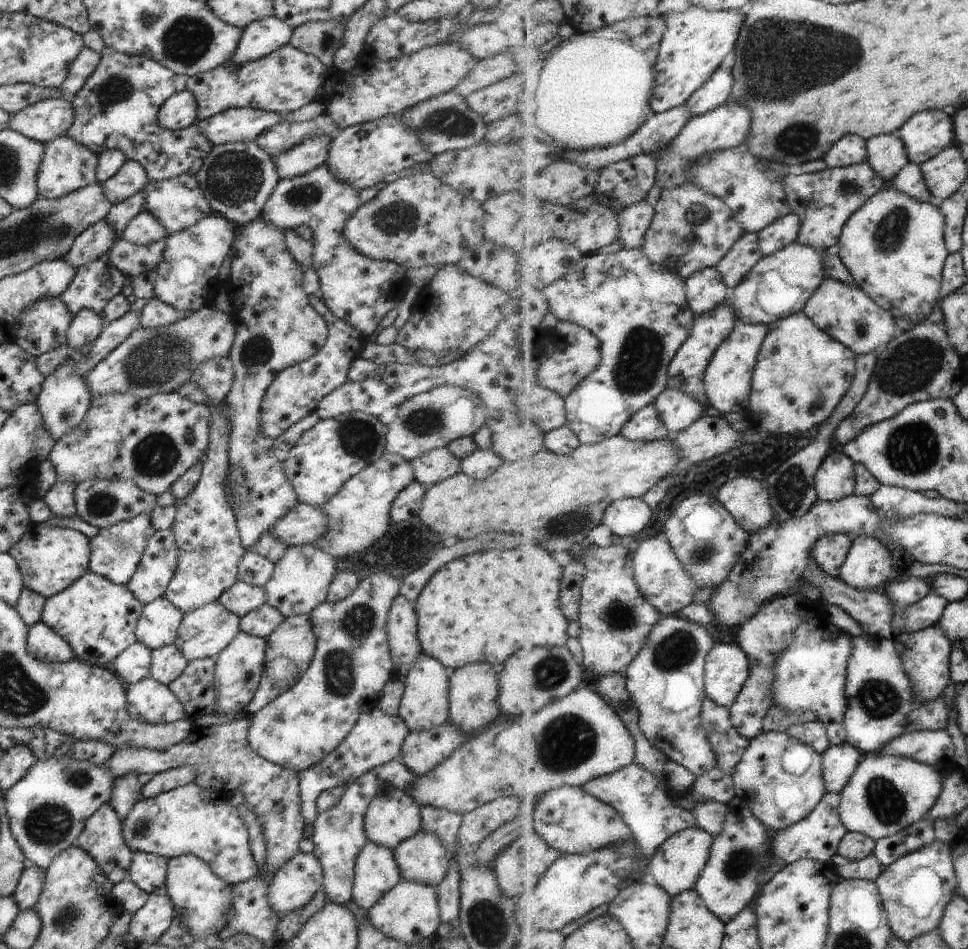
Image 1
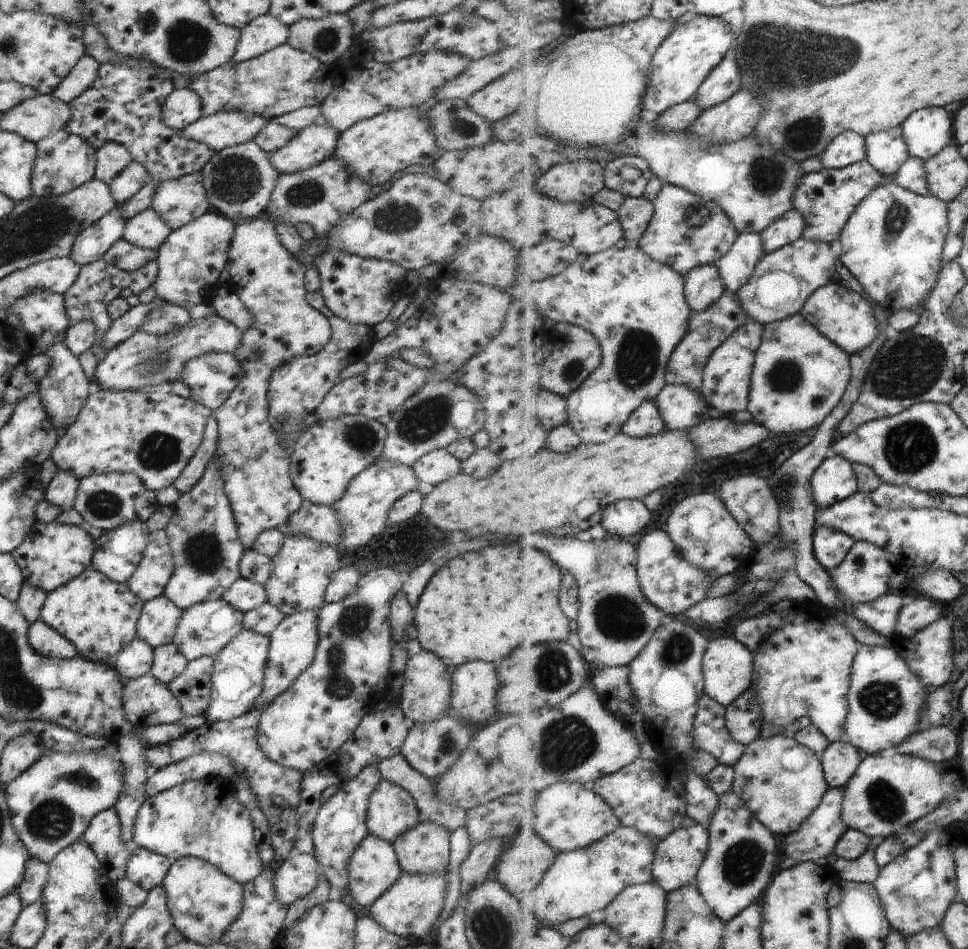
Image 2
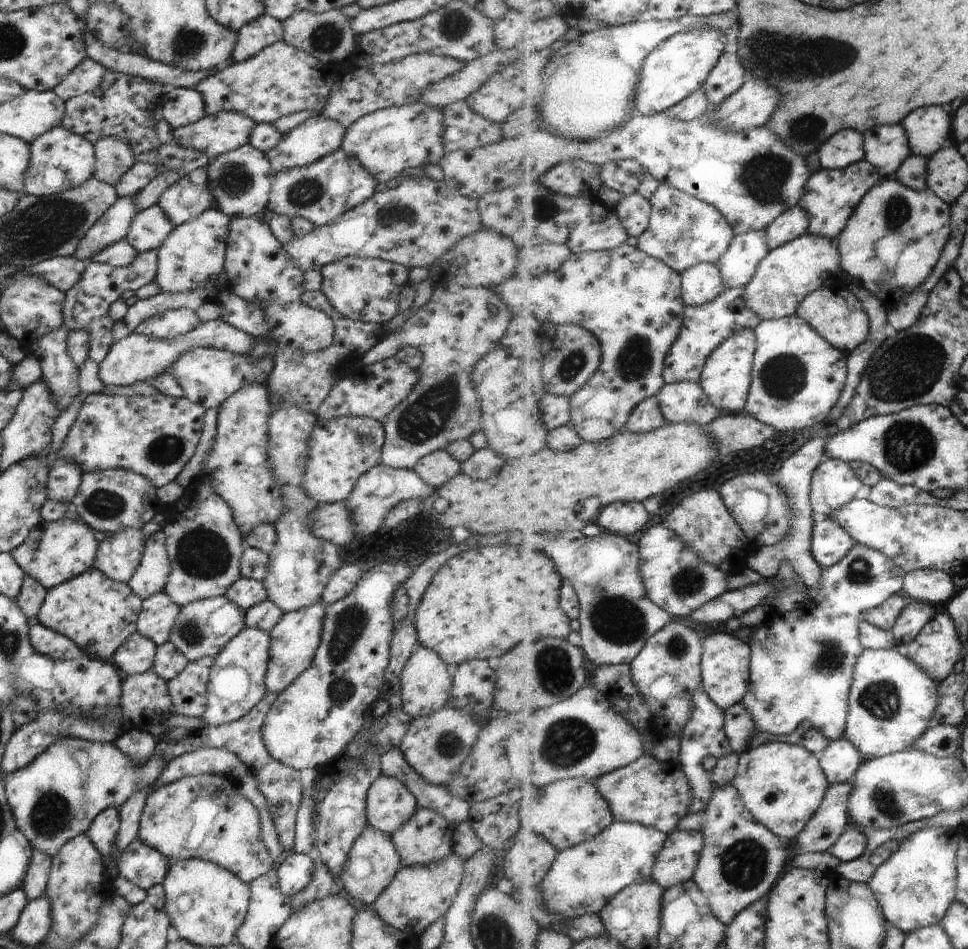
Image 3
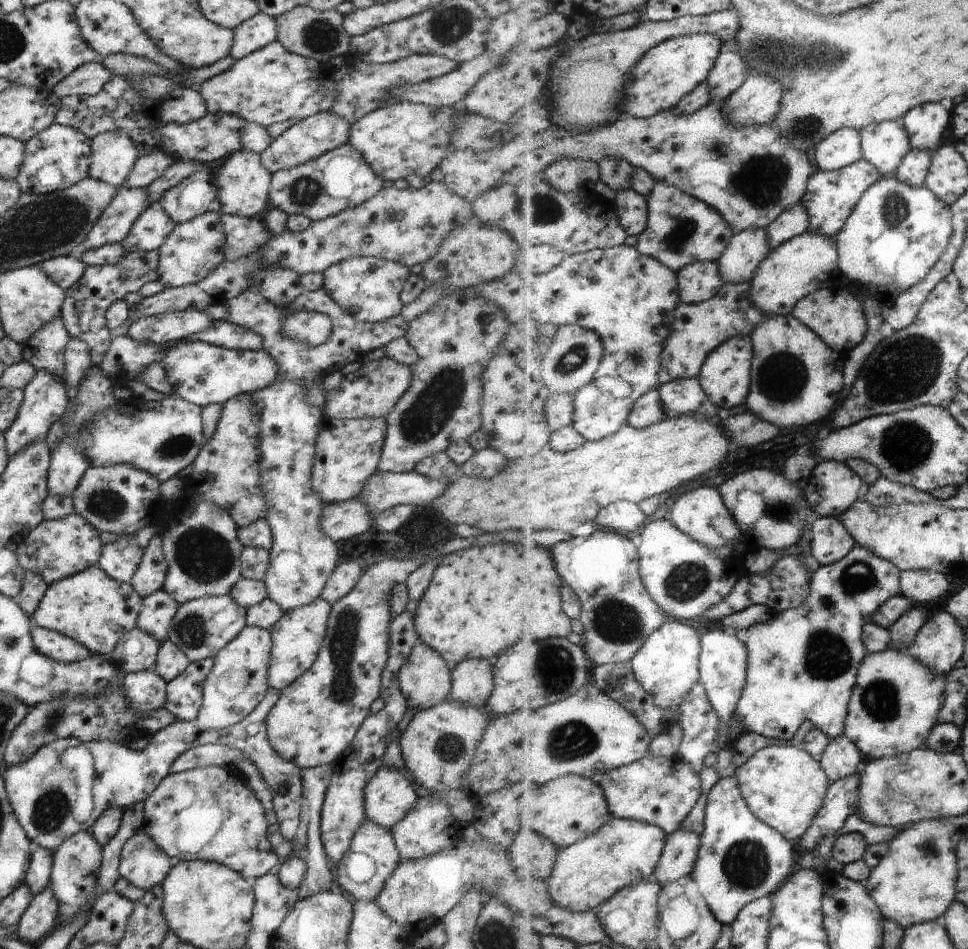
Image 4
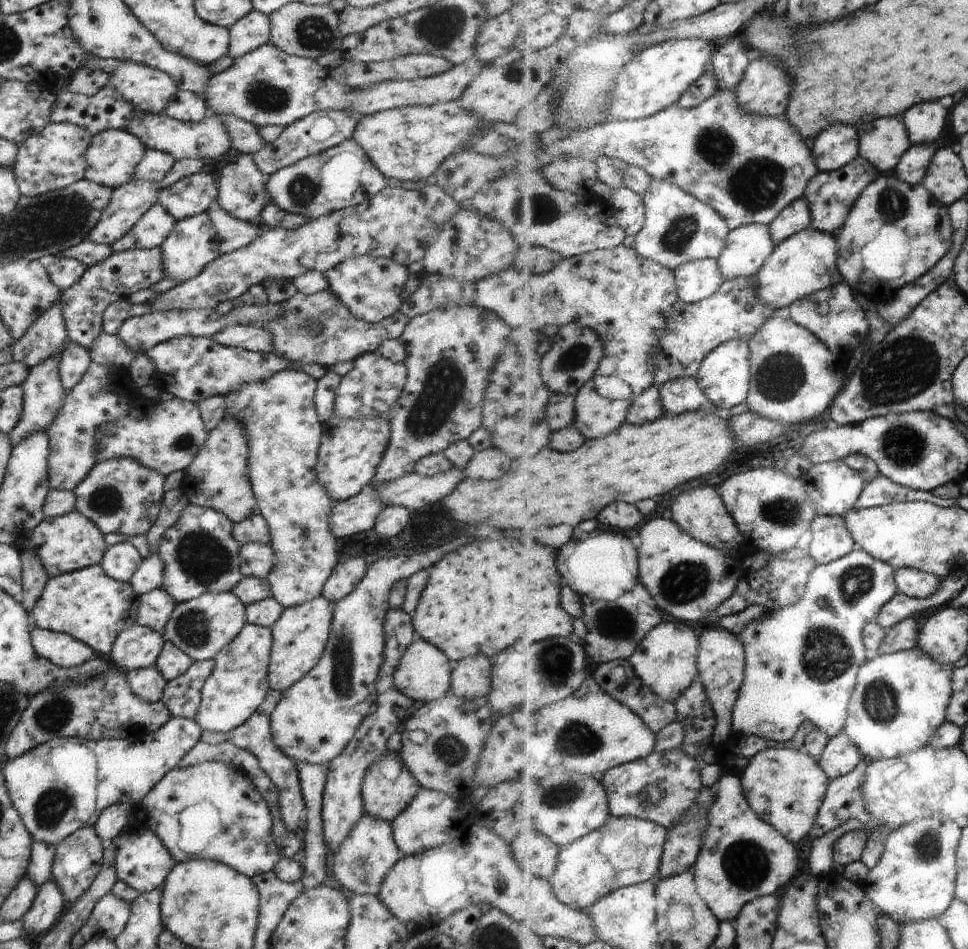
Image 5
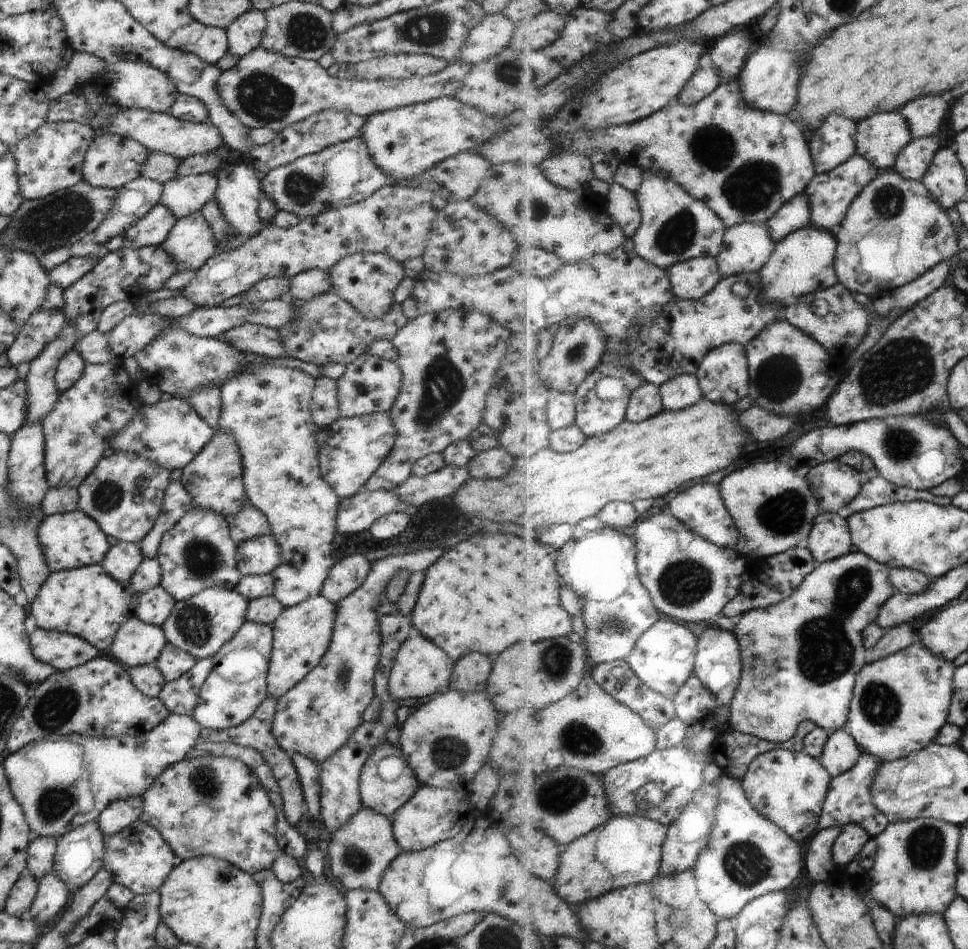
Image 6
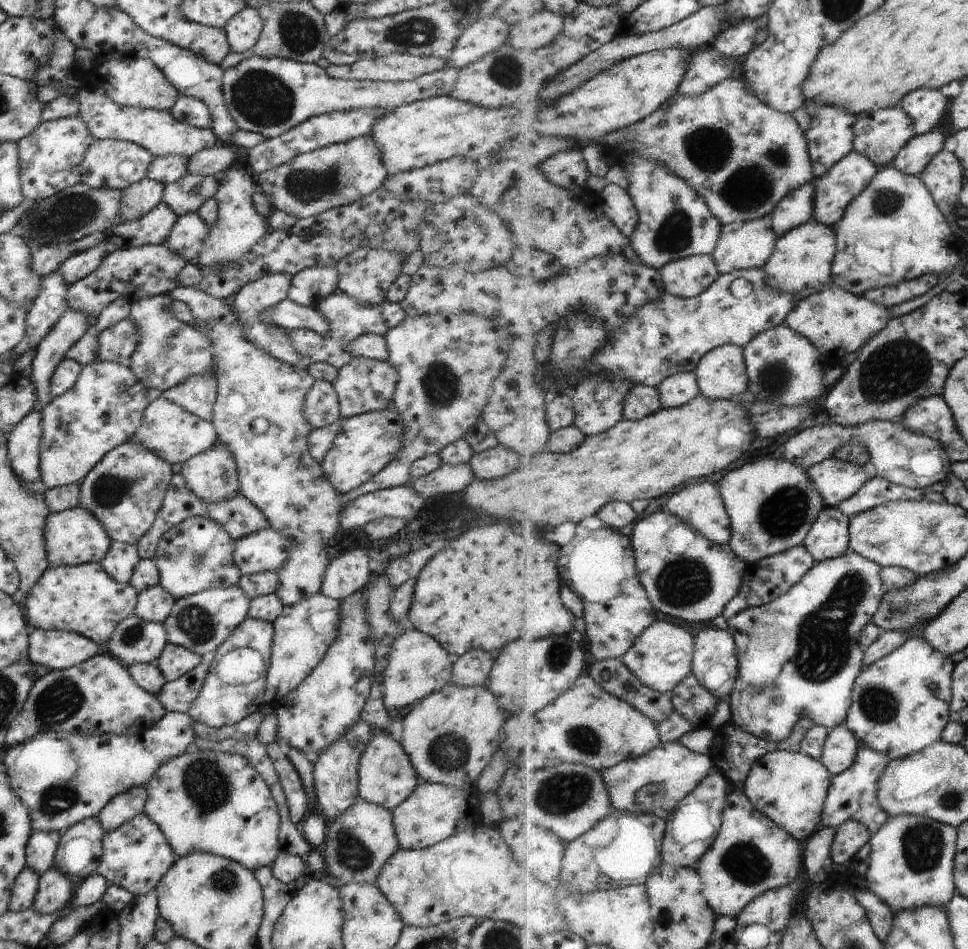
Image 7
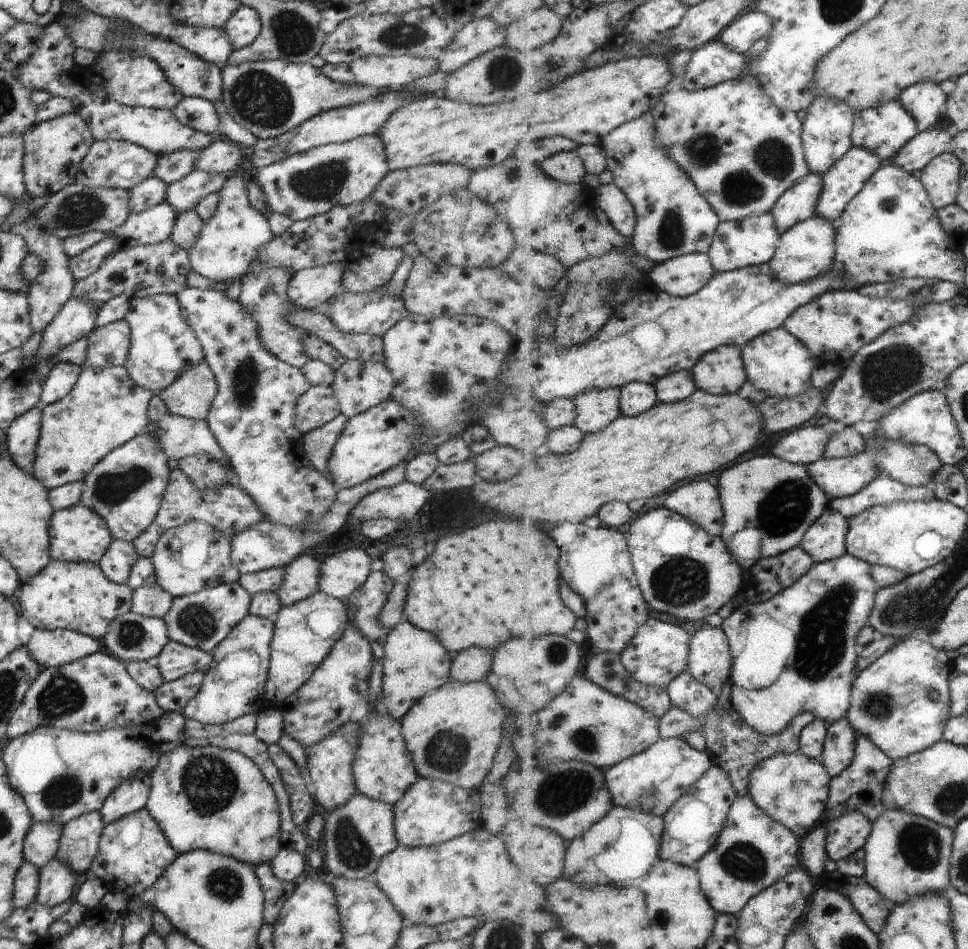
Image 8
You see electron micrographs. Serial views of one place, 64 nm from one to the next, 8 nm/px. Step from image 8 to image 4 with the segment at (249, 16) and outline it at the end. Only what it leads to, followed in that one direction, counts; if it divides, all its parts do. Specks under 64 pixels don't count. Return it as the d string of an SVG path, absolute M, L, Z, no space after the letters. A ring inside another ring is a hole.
M257 12L232 30L228 56L237 61L275 41L276 31L271 17Z

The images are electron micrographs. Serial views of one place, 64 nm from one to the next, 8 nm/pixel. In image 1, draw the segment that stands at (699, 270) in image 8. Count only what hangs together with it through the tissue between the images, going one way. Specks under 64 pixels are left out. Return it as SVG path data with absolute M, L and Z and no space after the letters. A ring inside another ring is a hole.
M717 267L706 268L686 279L687 298L695 315L710 313L727 302L730 288Z

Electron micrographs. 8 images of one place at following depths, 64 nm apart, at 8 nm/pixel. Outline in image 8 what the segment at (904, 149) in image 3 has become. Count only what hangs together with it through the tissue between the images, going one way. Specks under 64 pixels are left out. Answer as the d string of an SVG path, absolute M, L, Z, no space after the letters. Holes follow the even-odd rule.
M899 100L889 102L887 106L881 106L881 108L858 110L854 120L852 133L854 145L875 152L883 161L897 157L899 151L919 133L918 122Z

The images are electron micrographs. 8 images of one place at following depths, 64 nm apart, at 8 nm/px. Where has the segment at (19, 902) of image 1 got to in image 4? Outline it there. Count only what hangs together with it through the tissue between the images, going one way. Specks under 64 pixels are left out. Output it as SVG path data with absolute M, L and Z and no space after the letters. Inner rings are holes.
M34 846L28 857L27 870L24 873L24 884L29 891L35 895L47 886L50 878L50 867L52 862L52 851Z

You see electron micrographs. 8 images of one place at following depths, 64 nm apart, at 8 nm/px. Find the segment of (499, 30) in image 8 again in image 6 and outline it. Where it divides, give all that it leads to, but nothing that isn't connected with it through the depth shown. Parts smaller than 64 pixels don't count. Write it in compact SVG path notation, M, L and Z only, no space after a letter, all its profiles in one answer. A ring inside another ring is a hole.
M503 14L485 15L466 35L457 62L473 65L499 54L503 48L509 47L513 30L515 24Z

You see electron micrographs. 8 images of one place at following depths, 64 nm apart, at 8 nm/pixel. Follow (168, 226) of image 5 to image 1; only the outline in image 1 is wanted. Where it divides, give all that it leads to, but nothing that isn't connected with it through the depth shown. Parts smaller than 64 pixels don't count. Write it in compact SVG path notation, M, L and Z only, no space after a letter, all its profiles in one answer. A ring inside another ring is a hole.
M141 211L131 218L120 234L125 242L139 246L149 246L165 237L163 226L159 226L159 222L151 214Z

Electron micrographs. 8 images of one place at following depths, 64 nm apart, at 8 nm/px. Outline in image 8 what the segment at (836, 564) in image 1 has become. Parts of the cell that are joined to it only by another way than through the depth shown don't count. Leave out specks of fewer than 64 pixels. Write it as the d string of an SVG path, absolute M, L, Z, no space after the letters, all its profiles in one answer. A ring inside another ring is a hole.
M828 506L798 546L808 552L815 563L831 562L845 556L848 554L846 542L851 523L839 511Z

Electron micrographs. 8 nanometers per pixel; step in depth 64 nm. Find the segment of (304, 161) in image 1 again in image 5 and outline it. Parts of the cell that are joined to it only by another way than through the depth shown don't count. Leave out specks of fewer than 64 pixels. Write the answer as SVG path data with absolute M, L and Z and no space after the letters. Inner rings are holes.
M323 110L310 113L308 116L283 127L283 131L273 142L250 155L253 164L263 175L271 175L284 167L289 167L303 158L320 154L326 149L339 145L352 138L352 133L359 117L340 111Z

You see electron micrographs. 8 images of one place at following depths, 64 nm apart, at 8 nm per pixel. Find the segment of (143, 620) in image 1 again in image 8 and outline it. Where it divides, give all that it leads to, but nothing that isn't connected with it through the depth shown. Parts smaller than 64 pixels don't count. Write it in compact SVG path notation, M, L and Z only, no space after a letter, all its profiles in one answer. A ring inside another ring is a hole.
M157 583L140 586L131 592L131 612L145 618L162 619L171 608L172 596Z

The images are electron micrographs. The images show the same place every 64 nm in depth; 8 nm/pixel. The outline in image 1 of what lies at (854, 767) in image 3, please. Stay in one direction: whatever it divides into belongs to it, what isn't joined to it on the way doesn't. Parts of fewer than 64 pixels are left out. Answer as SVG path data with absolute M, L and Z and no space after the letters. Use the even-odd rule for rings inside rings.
M847 742L830 747L822 754L823 778L827 792L841 794L854 776L864 754Z

